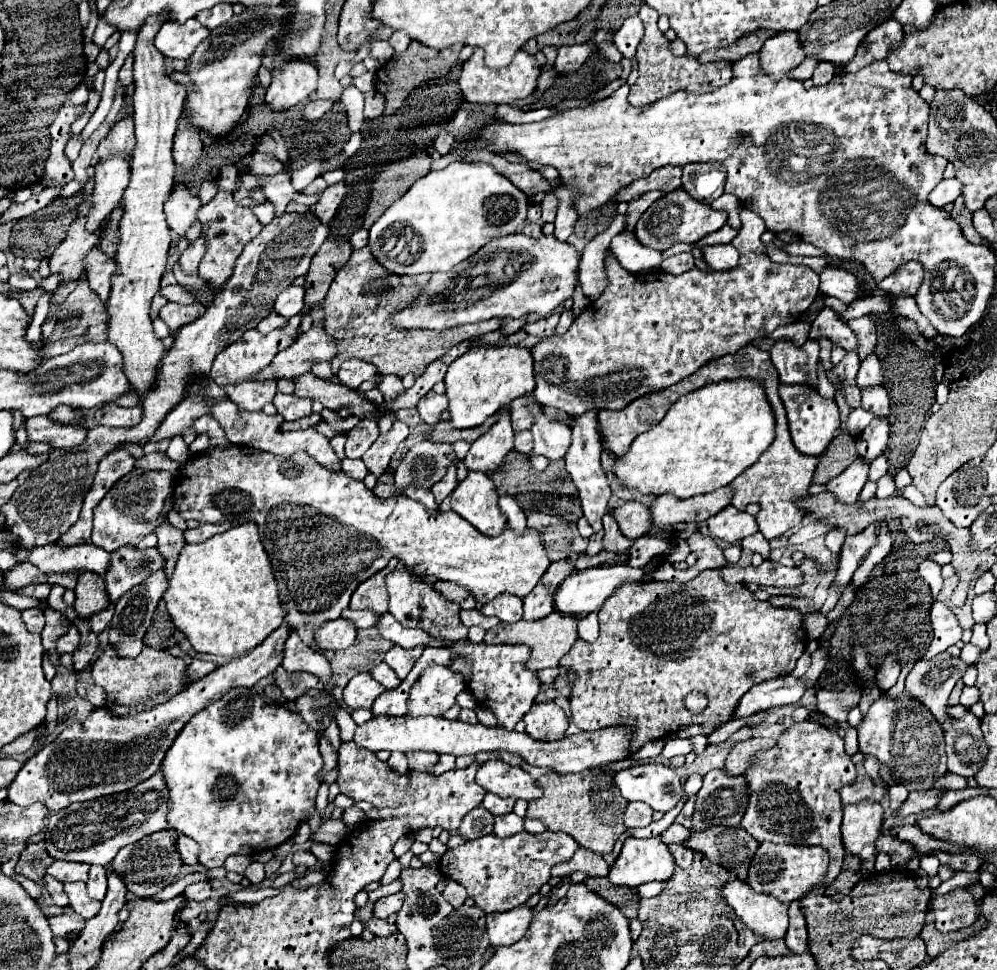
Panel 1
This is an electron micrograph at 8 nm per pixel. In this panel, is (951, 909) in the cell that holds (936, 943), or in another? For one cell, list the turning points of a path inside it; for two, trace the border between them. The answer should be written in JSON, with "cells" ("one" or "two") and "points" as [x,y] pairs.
{"cells":"two","points":[[929,909],[934,911],[936,927],[944,933],[968,928],[976,922],[977,916],[980,913]]}

